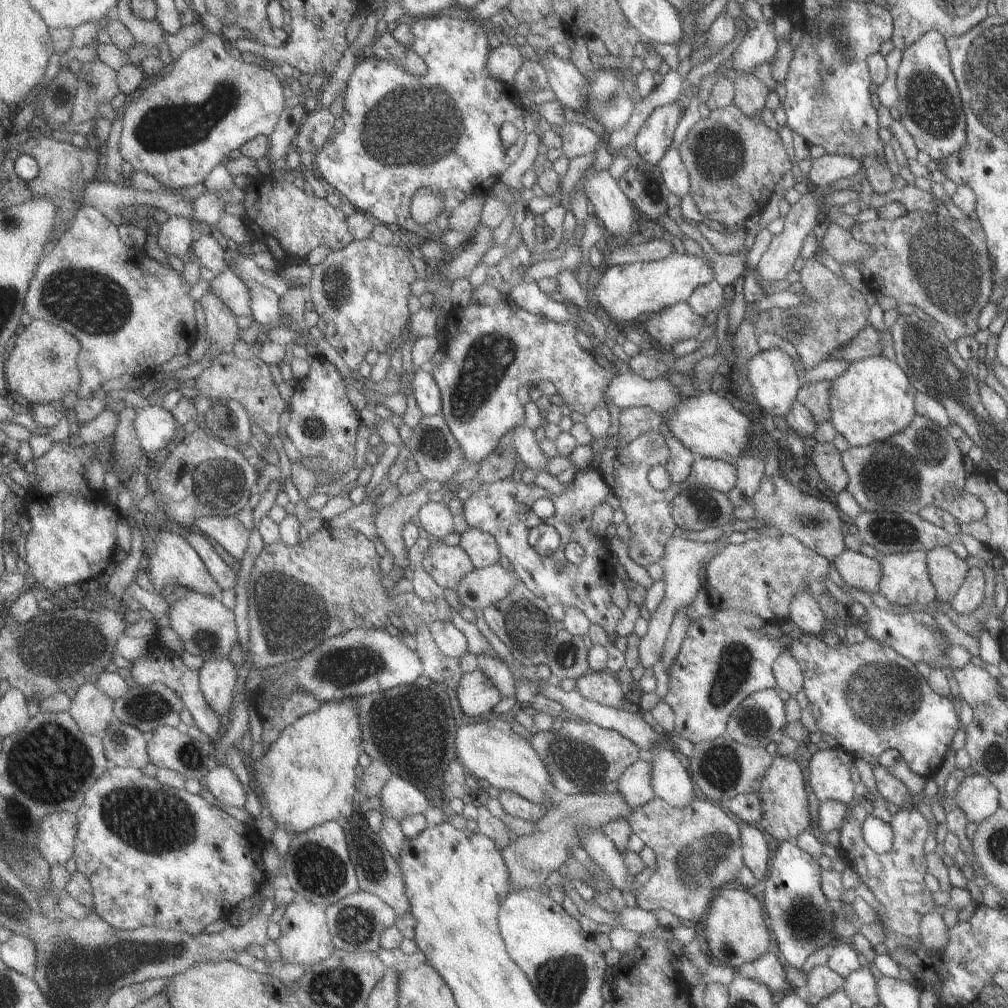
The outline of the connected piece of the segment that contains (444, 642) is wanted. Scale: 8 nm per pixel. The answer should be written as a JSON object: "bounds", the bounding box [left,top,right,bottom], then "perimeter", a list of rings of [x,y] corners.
{"bounds":[430,621,469,658],"perimeter":[[[451,621],[432,622],[430,629],[439,650],[447,657],[461,658],[469,652],[466,634]]]}

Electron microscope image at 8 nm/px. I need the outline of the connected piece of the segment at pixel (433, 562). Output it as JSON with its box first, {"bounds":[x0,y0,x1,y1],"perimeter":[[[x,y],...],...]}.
{"bounds":[422,542,476,591],"perimeter":[[[441,542],[434,543],[424,552],[422,565],[439,586],[454,591],[463,577],[476,569],[470,555],[460,544],[447,546]]]}

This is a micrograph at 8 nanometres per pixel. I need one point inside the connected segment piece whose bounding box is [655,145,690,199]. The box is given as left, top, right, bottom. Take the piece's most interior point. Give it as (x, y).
(675, 177)

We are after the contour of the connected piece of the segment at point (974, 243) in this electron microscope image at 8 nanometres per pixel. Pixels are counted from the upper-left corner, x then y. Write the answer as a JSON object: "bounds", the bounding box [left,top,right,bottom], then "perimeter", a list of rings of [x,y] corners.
{"bounds":[847,210,994,340],"perimeter":[[[906,210],[892,219],[875,218],[847,229],[853,240],[870,248],[866,259],[854,264],[869,291],[919,308],[937,322],[949,340],[977,332],[979,311],[994,288],[989,253],[977,223],[968,216],[955,220],[935,211]]]}

